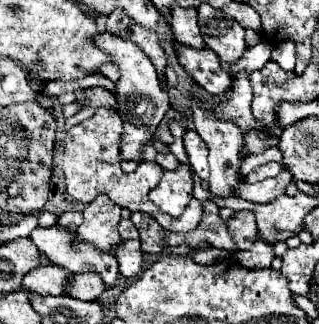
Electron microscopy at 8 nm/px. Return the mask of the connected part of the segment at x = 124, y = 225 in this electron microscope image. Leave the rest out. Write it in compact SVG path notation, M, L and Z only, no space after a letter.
M122 219L120 221L120 237L124 239L124 241L128 241L128 239L138 239L140 235L138 235L138 229L134 227L134 223L130 221L130 219Z

